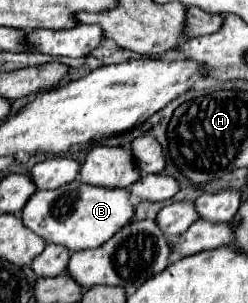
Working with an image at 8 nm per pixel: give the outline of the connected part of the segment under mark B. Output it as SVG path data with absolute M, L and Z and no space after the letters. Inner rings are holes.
M79 179L53 191L35 193L23 207L21 219L27 229L53 245L65 245L69 251L95 249L111 239L133 217L133 203L127 189L103 189L83 185Z

